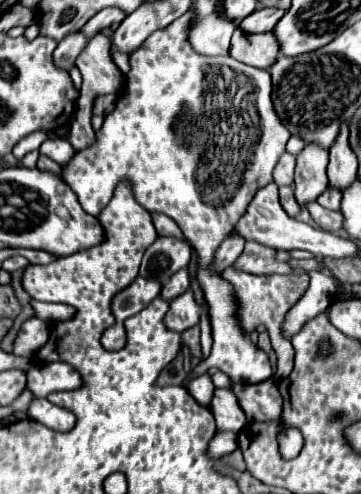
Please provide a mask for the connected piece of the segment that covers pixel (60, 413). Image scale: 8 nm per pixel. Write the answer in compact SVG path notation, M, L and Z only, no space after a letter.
M35 398L31 402L27 414L29 414L29 418L45 424L51 430L67 432L67 430L71 430L75 426L75 414L71 410L55 406L45 398Z

